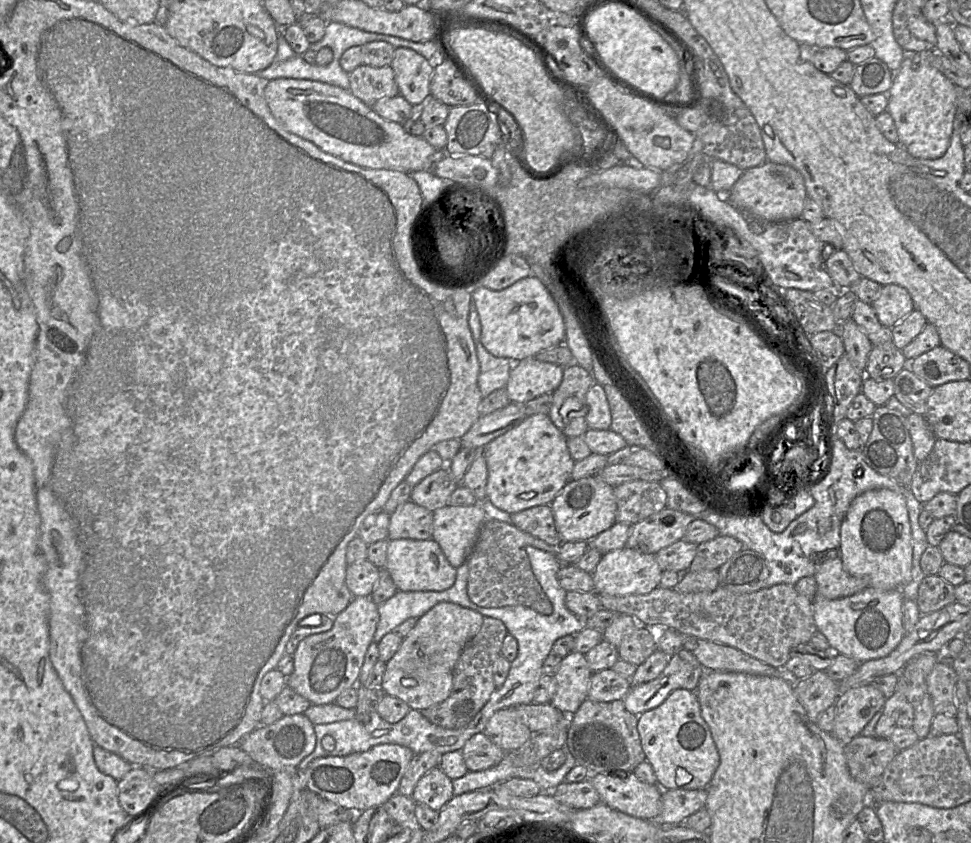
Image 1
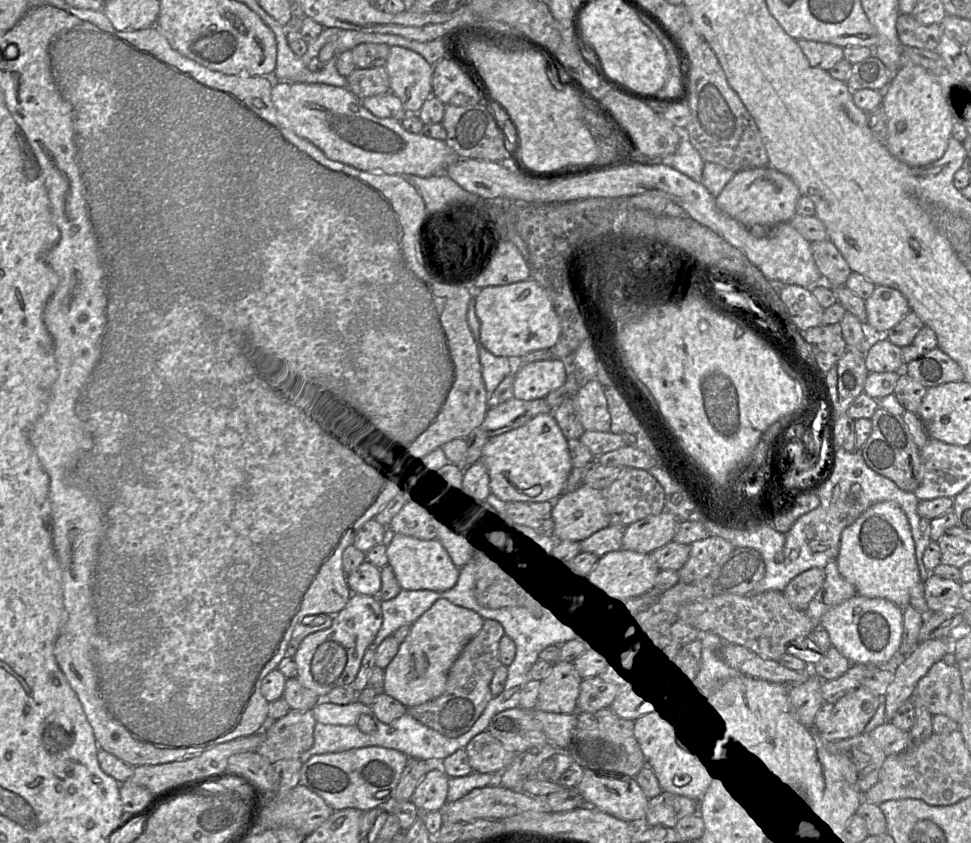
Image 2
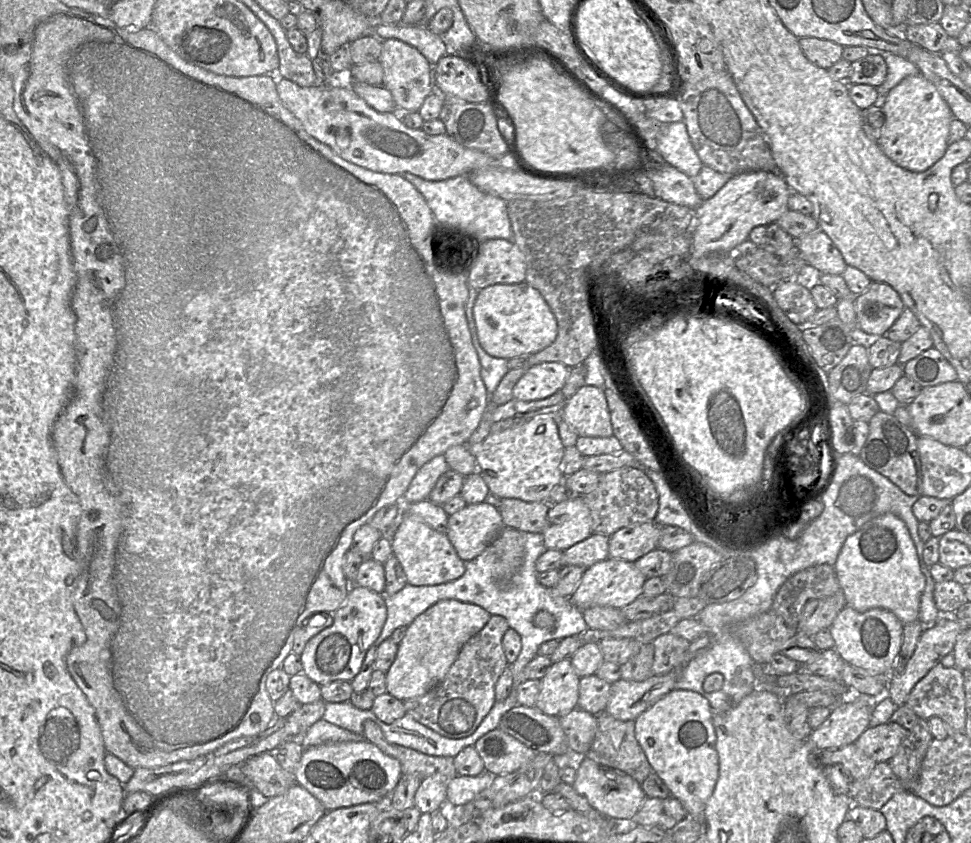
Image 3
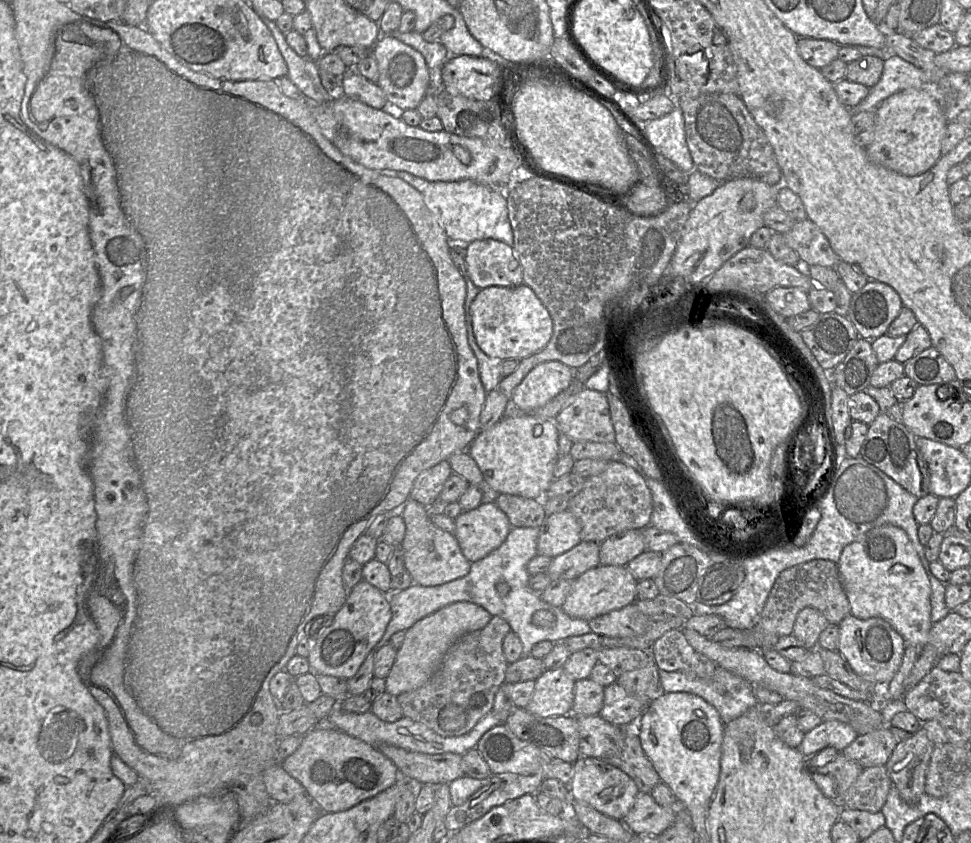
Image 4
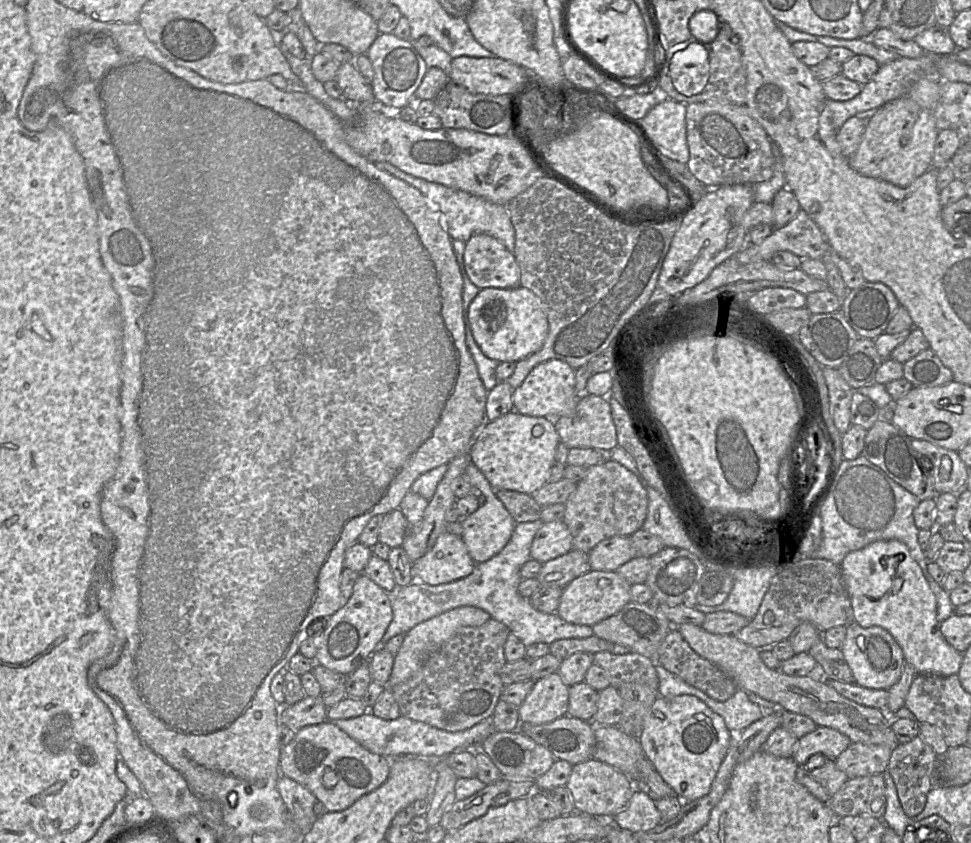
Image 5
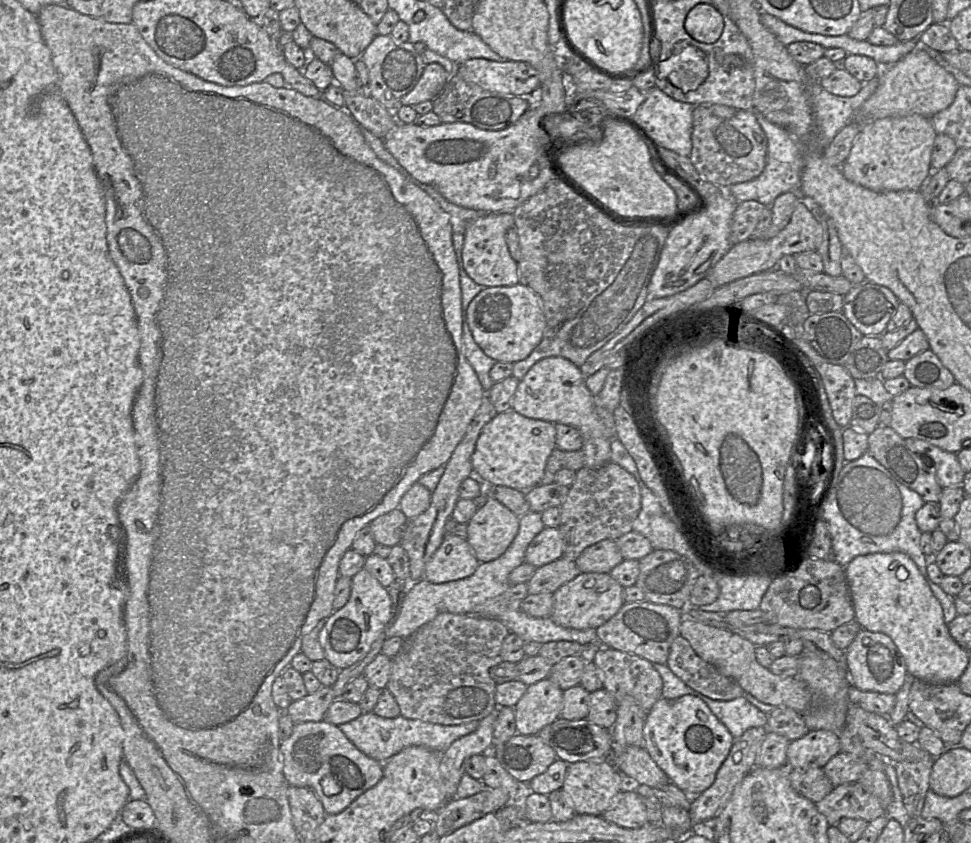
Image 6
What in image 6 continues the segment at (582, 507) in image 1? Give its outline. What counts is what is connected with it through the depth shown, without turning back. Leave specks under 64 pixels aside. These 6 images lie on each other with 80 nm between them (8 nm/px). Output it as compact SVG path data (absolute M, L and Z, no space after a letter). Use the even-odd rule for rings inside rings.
M544 527L528 545L525 563L540 568L563 557L564 541L559 528Z

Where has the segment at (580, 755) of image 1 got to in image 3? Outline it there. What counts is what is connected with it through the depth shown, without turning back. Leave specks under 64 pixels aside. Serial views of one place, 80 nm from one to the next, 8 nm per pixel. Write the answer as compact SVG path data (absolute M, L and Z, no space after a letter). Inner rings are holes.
M605 711L595 716L597 731L586 756L601 765L627 773L641 785L653 769L636 739L635 721L621 721Z

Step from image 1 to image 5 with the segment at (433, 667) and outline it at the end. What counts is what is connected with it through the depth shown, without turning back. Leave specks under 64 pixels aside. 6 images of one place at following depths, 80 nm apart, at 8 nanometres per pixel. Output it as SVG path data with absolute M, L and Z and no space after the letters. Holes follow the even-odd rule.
M462 606L419 623L404 635L404 641L394 658L394 665L387 687L402 683L415 675L427 656L440 648L459 629L481 626L490 619L491 616L480 608Z

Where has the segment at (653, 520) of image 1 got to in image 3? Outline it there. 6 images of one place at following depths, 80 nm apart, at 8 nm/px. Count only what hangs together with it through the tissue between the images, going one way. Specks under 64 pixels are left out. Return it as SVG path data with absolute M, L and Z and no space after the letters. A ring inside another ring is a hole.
M648 521L619 529L609 537L609 558L635 562L658 547L661 527Z

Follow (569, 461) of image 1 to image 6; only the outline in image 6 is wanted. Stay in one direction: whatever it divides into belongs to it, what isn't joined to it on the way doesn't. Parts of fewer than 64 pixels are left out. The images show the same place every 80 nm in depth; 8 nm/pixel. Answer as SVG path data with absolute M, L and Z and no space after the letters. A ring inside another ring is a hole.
M511 409L496 414L483 427L471 458L473 472L485 485L527 491L540 484L547 460L555 448L555 424L525 417Z

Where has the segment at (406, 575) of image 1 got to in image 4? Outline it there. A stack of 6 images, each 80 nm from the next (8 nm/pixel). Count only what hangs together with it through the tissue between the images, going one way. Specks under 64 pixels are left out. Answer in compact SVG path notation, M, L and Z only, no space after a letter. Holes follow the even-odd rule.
M408 499L401 517L406 531L400 548L405 566L413 583L422 586L437 586L466 576L471 568L453 534L436 527L430 519L430 509L419 502Z

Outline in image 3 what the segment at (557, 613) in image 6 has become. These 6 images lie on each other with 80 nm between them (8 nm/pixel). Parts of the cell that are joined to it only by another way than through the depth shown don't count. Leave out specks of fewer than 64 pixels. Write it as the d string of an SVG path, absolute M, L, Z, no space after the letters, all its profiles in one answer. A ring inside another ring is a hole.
M607 558L585 570L579 585L569 598L582 611L595 606L620 609L642 596L646 579L634 562Z

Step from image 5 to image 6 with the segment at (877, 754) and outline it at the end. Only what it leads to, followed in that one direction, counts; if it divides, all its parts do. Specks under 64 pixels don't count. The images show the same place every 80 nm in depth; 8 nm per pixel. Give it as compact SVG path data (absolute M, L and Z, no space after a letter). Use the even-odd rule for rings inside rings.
M839 752L822 768L834 787L856 782L867 770L865 760L849 753Z

